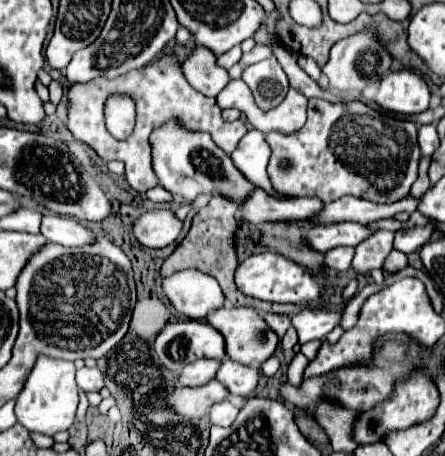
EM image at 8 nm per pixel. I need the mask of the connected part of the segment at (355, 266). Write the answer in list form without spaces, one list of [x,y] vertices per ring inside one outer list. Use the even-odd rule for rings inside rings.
[[[377,231],[369,235],[365,241],[355,245],[355,257],[351,269],[357,275],[367,275],[373,269],[379,269],[385,257],[393,251],[393,233],[391,231]]]

